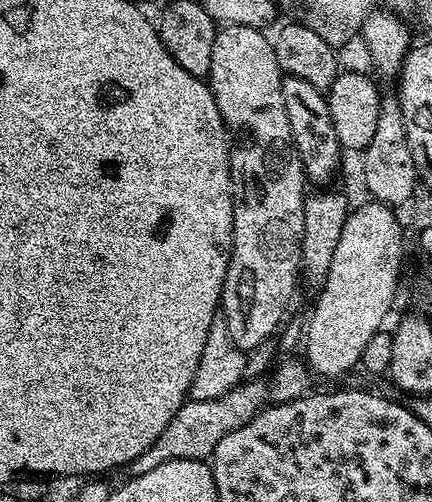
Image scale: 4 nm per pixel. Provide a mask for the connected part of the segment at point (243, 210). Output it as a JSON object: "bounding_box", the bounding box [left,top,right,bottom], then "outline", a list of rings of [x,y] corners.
{"bounding_box":[207,25,307,352],"outline":[[[222,25],[211,48],[211,68],[207,79],[221,119],[231,131],[235,143],[229,156],[229,175],[233,185],[233,251],[223,284],[220,309],[231,340],[244,352],[270,341],[278,333],[281,317],[293,298],[297,282],[299,286],[303,212],[307,197],[305,167],[301,165],[297,145],[293,143],[285,97],[281,91],[283,73],[276,62],[274,43],[265,36],[255,28]]]}

